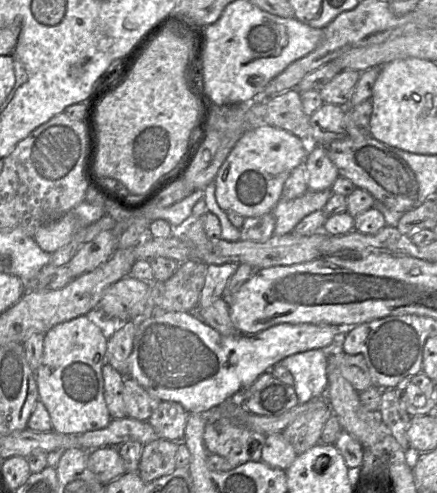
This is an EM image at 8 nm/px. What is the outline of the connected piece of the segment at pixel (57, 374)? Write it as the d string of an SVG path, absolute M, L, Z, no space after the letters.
M86 315L59 323L45 333L43 356L35 379L38 398L49 412L53 431L82 434L103 429L111 422L102 376L106 349L107 338Z

